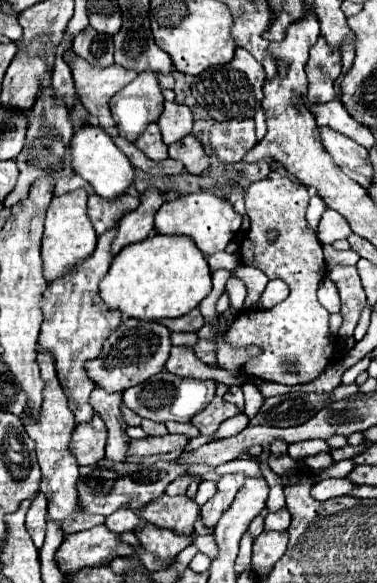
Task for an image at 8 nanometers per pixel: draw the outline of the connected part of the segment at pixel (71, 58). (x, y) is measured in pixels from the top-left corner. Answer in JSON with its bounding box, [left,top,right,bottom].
[68,51,136,133]

